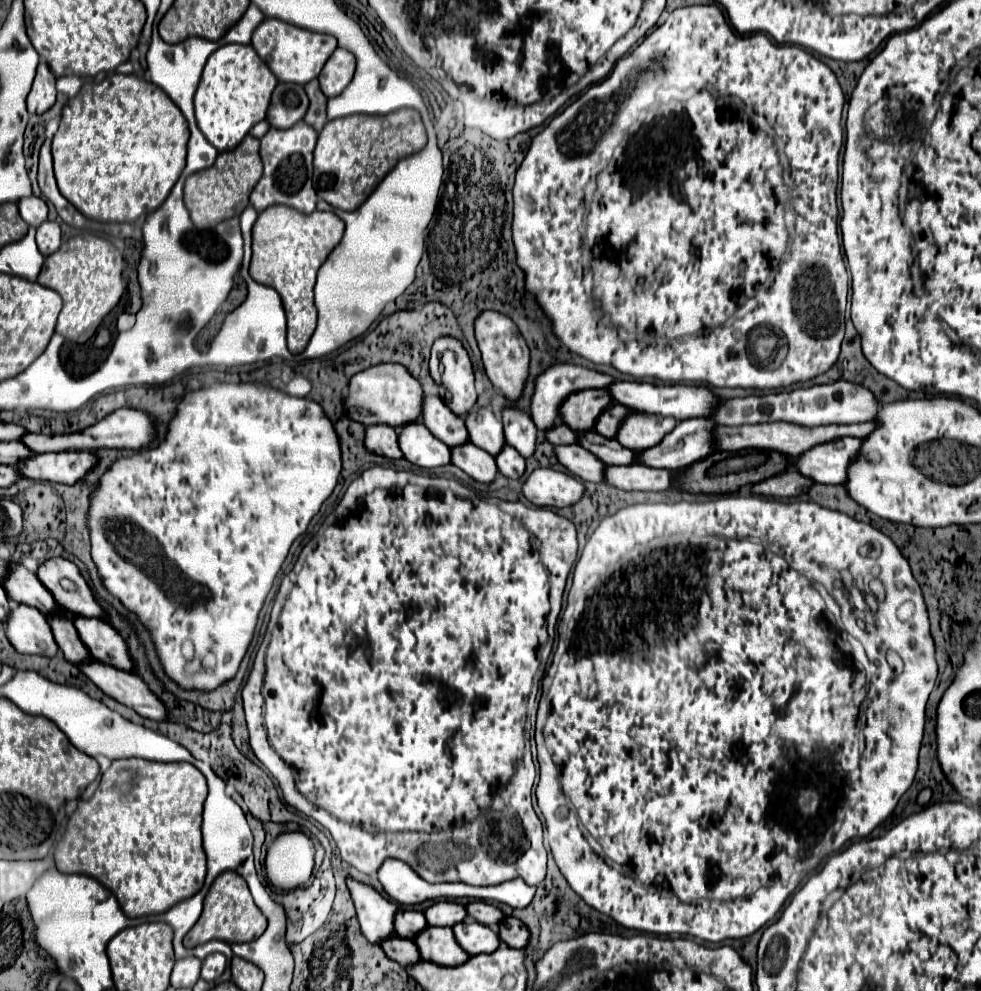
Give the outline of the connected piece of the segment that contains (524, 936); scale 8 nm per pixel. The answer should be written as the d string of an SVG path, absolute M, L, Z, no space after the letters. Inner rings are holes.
M507 916L499 924L499 936L507 946L517 948L517 950L523 950L529 944L529 928L513 916Z

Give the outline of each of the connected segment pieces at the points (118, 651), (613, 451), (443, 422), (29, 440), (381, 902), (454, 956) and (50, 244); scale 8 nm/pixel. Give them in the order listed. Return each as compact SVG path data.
M75 616L73 624L77 628L81 642L95 660L103 660L125 672L133 670L131 658L127 654L127 644L109 624L105 624L99 618L85 618L85 616Z
M595 430L581 434L581 446L585 450L593 452L597 458L605 460L607 466L617 466L617 464L627 466L627 464L635 464L637 462L637 452L621 448L621 444L617 440L603 438Z
M425 396L423 400L423 424L449 448L463 446L469 442L469 432L463 418L453 416L439 396Z
M121 408L97 422L95 426L75 432L69 436L47 436L47 434L23 434L21 442L31 450L31 452L61 452L61 450L93 450L93 448L129 448L129 450L139 450L147 446L155 436L153 430L153 418L141 410L133 408Z
M349 878L347 884L357 908L357 918L359 918L363 936L371 944L381 944L383 940L395 936L393 920L399 906L395 902L389 902L377 890L373 890L363 882Z
M429 926L417 936L417 946L421 948L423 960L439 966L461 966L469 960L469 954L457 944L451 928Z
M45 222L37 228L37 246L43 256L51 256L61 246L61 230L57 222Z

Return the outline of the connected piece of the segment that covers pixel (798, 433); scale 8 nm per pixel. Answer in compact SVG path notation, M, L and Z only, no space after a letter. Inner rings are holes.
M767 422L767 424L745 424L745 426L719 426L715 430L717 438L717 450L729 450L737 452L743 448L769 448L777 452L785 452L797 460L801 454L811 450L817 444L825 444L843 436L853 436L853 438L865 438L875 430L877 424L865 422L865 424L829 424L829 426L815 426L815 428L805 428L799 424L789 424L789 422Z

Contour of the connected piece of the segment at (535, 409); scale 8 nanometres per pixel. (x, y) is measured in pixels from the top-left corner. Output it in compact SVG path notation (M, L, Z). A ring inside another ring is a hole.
M557 364L557 366L551 366L535 382L535 396L533 396L533 402L531 402L531 418L533 418L535 426L541 432L551 430L555 424L561 422L559 408L561 408L561 404L565 402L565 398L569 394L579 392L579 390L587 390L587 388L609 388L613 382L615 382L613 376L597 372L597 370L583 368L583 366L575 366L575 364Z

